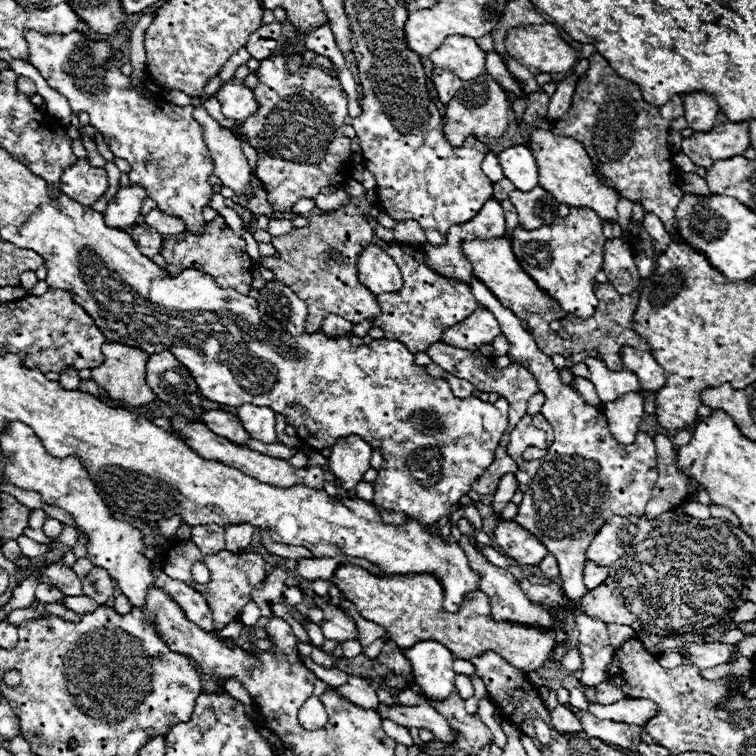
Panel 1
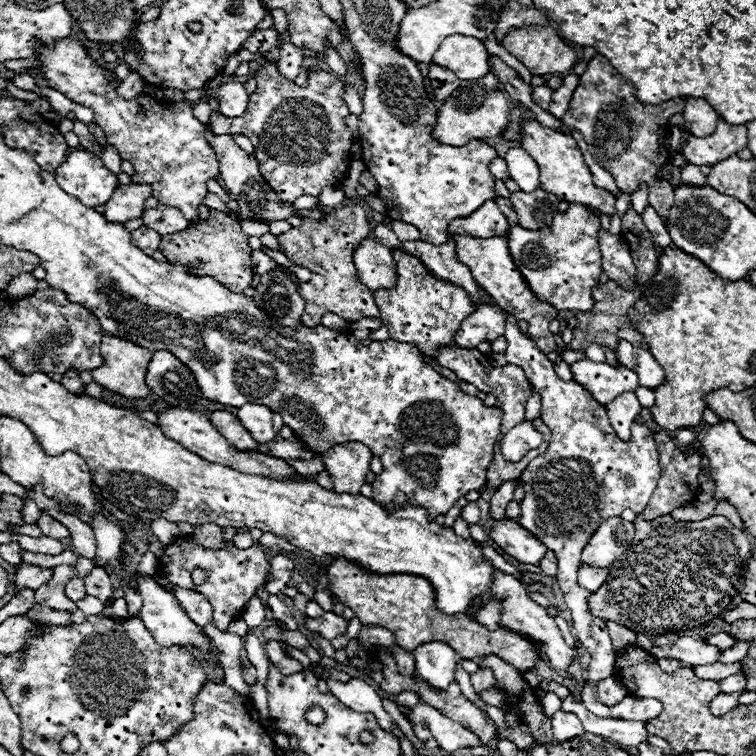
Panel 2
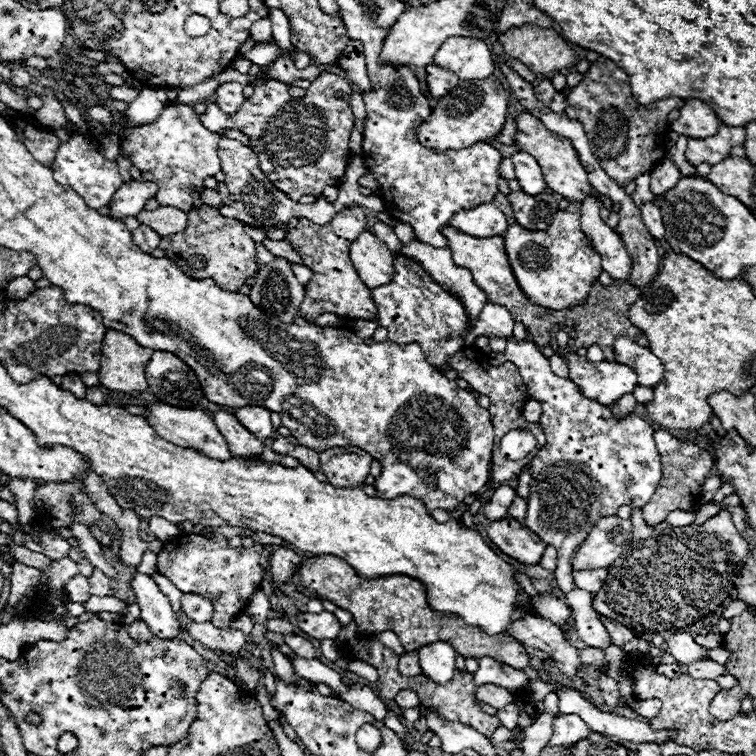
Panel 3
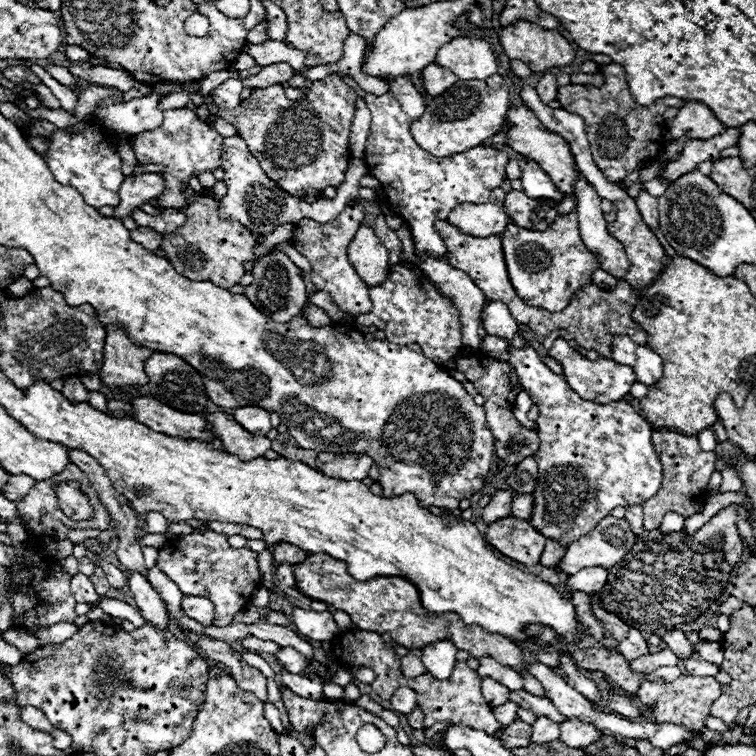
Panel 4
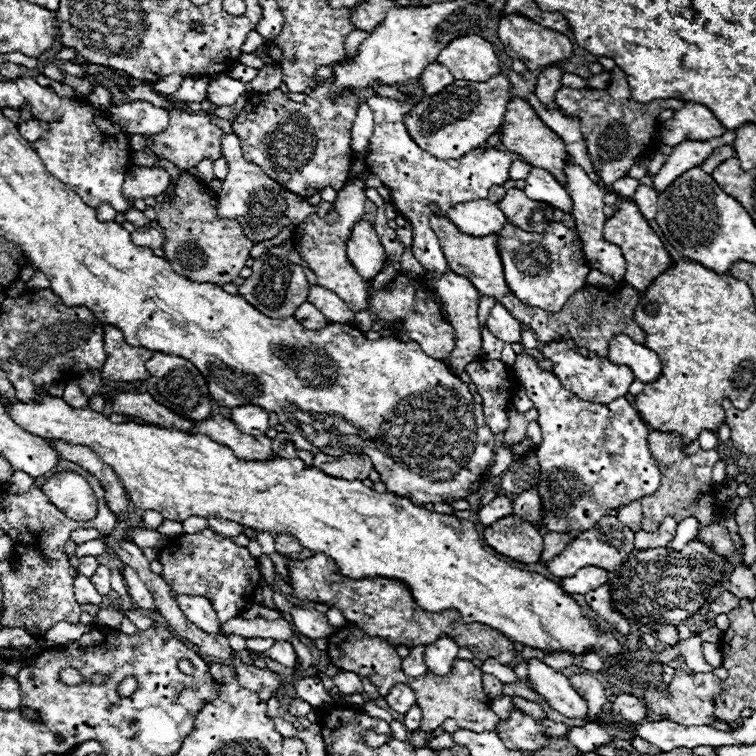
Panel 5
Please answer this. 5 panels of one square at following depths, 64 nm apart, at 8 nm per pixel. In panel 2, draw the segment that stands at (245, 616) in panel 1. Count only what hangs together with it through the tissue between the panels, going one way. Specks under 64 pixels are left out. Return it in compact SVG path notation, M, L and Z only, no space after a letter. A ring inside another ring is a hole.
M252 596L248 600L248 604L244 606L244 610L242 610L242 620L248 624L250 630L254 630L256 626L260 626L264 622L264 614L266 614L266 610L264 610L260 598Z

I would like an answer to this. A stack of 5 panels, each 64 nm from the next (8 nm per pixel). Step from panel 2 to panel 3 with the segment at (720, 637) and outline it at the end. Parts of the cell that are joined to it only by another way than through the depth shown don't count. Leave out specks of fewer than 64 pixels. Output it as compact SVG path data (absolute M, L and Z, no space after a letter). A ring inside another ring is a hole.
M708 634L708 636L694 636L694 640L706 648L722 648L724 634Z

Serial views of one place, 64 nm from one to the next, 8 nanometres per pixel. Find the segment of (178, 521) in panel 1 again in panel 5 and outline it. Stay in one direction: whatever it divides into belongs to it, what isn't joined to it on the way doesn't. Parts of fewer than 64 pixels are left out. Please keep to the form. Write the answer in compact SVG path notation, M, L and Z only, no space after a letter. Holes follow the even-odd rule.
M146 510L144 516L142 516L142 522L144 522L144 528L148 528L148 530L158 530L160 524L164 522L164 518L162 518L158 512L154 512L154 510Z

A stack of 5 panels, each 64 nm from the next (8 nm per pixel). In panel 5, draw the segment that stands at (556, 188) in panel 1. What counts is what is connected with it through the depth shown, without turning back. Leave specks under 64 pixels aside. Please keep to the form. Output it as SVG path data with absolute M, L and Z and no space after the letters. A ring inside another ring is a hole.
M512 98L508 102L506 114L504 114L504 122L502 122L502 144L510 150L522 156L524 162L538 166L542 170L550 170L550 174L554 174L554 178L562 184L562 188L566 188L566 172L564 172L564 164L566 164L566 146L562 142L562 138L558 134L554 134L548 126L544 126L544 122L534 114L532 106L524 102L524 98Z

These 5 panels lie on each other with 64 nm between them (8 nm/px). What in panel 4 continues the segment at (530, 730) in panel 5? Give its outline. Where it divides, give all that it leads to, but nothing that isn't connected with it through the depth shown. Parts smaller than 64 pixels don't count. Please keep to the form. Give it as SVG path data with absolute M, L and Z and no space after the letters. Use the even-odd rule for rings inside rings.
M516 718L510 726L502 728L502 742L510 748L528 746L530 744L530 726Z

